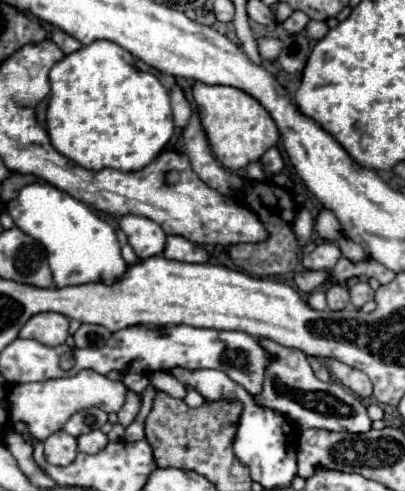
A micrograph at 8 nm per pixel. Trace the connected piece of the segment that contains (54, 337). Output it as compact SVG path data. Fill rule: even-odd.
M35 314L19 332L21 338L37 338L47 346L59 346L69 336L69 318L63 314Z

